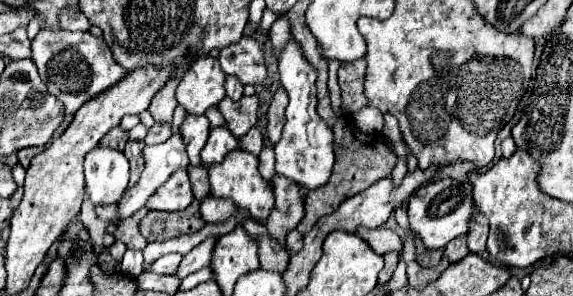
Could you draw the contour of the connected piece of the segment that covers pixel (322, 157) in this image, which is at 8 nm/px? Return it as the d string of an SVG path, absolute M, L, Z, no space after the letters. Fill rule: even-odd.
M293 38L287 42L285 50L281 50L277 62L279 62L281 84L289 94L289 106L285 110L287 122L283 128L283 136L281 136L279 144L275 144L275 158L277 158L275 170L277 170L277 174L305 186L307 190L319 188L331 176L333 132L315 112L315 108L317 108L317 88L315 88L317 70L309 64L309 60L303 56L301 46Z

